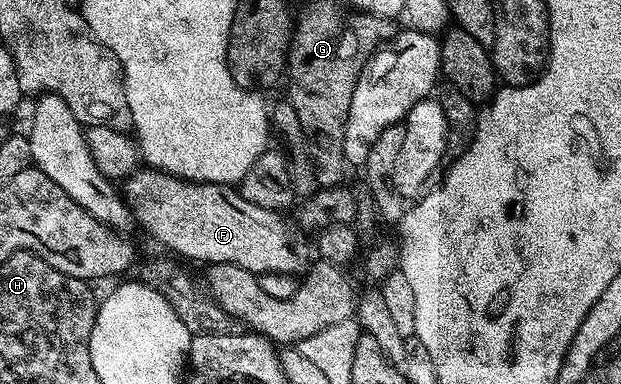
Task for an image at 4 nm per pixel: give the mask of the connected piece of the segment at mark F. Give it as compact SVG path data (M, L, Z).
M136 170L123 181L122 195L134 220L162 247L188 260L201 260L204 266L233 264L257 274L297 271L300 256L279 211L248 202L232 186L183 180L161 170L144 171Z

